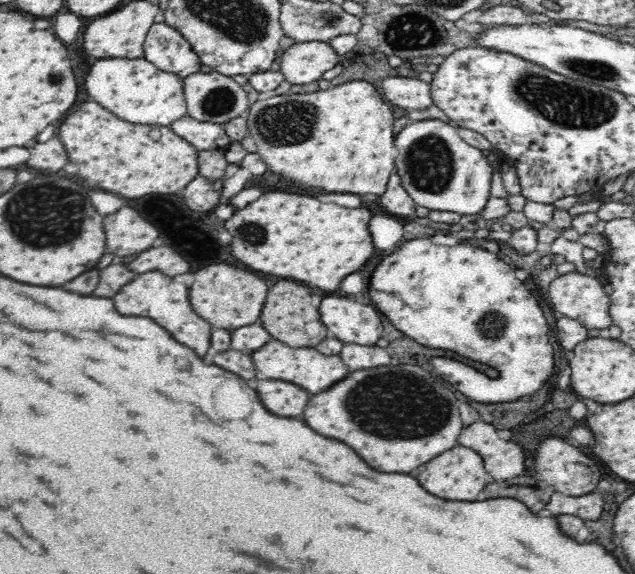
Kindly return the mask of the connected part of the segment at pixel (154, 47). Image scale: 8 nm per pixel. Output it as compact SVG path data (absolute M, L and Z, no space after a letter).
M165 22L154 23L144 41L144 58L162 71L186 78L200 70L200 59L181 33Z

